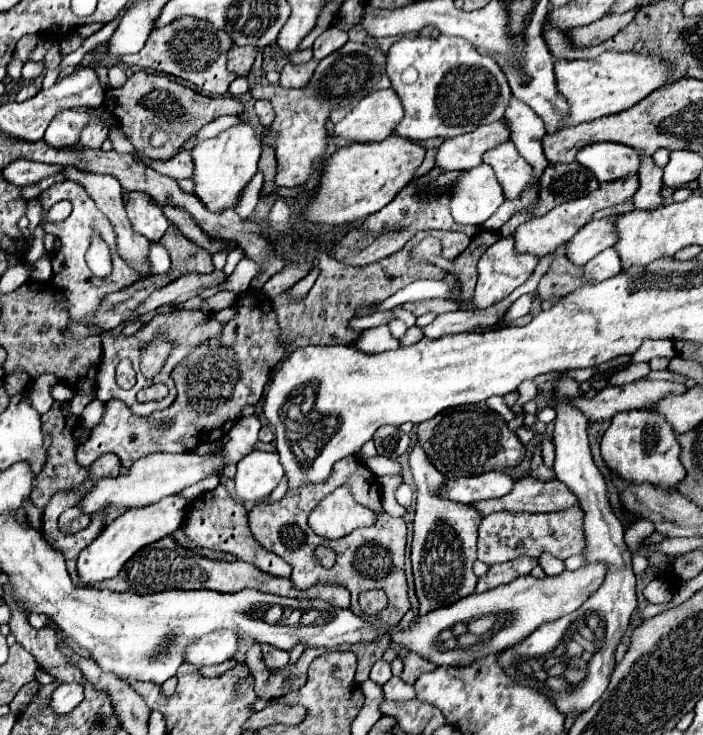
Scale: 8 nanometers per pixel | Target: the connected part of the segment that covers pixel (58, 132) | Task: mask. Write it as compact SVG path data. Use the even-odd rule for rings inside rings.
M60 111L48 125L44 133L44 141L50 147L72 147L78 145L78 135L82 133L84 125L90 123L90 111Z

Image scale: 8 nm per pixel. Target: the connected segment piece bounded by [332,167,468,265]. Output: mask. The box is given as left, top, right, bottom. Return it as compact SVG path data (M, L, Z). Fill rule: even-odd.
M432 167L426 175L412 179L412 183L408 183L384 209L360 221L358 229L348 231L348 235L344 235L344 239L340 241L340 245L332 255L346 265L368 265L400 251L418 231L426 229L468 231L468 227L454 223L448 201L452 185L462 177L462 173L464 171L444 171L440 167Z

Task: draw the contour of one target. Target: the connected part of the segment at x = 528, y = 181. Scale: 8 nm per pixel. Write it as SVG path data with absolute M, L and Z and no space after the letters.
M502 143L502 147L494 147L486 151L484 163L492 165L498 183L504 189L506 199L516 201L522 197L522 193L536 183L532 165L526 163L526 159L516 151L514 143Z

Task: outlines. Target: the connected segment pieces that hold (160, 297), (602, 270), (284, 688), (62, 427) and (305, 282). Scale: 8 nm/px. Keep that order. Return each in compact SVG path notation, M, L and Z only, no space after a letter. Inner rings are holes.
M214 269L208 275L200 275L200 273L182 275L182 279L176 279L174 283L170 283L170 285L158 289L156 293L152 293L150 301L142 303L142 307L134 315L130 315L130 319L136 319L136 317L140 317L140 315L144 315L148 311L154 311L156 307L166 305L166 303L170 303L170 305L184 303L184 301L200 295L202 291L206 291L210 287L218 287L218 285L226 283L226 279L228 279L226 273L218 271L218 269Z
M608 247L600 255L596 255L590 263L586 263L586 267L584 267L584 279L596 283L596 281L604 281L604 279L614 277L620 271L622 271L622 267L620 267L620 255L618 255L618 251L614 247Z
M254 643L246 653L246 665L256 679L256 695L262 699L274 699L290 691L298 691L306 681L306 669L315 658L324 654L324 651L326 652L324 648L306 648L296 663L289 663L274 671L266 667L260 645Z
M54 403L52 409L48 413L42 415L42 433L46 431L46 435L52 437L52 445L48 449L48 459L44 463L44 469L40 471L40 475L36 477L36 485L34 485L34 491L30 495L30 501L40 509L44 511L44 507L48 505L48 501L54 497L54 493L58 491L76 491L90 475L90 471L82 465L76 463L74 459L74 451L76 451L76 439L72 435L74 423L66 423L66 419L70 417L70 411L68 411L68 403Z
M312 269L304 279L300 279L292 289L290 289L290 293L292 293L292 297L294 299L300 299L300 297L304 297L308 291L310 291L310 287L314 285L314 281L316 281L316 277L318 277L318 269Z

